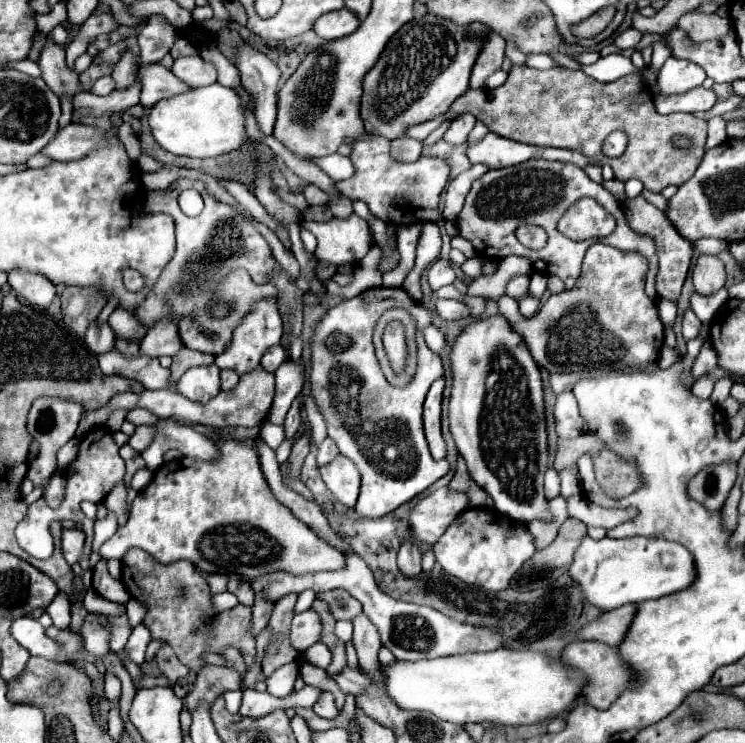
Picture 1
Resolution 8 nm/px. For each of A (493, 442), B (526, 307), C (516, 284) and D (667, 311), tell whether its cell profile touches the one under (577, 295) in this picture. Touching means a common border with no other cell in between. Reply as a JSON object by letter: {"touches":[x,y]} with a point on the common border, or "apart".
{"A":{"touches":[523,339]},"B":{"touches":[522,314]},"C":{"touches":[510,296]},"D":{"touches":[659,316]}}

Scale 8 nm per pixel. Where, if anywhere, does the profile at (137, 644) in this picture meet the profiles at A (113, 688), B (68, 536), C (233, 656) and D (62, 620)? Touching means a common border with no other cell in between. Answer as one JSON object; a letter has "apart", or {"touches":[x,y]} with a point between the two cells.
{"A":"apart","B":"apart","C":"apart","D":"apart"}

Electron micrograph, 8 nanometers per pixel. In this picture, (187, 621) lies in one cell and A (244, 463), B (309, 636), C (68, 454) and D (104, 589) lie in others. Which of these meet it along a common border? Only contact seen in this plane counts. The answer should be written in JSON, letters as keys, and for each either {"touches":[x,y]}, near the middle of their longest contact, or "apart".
{"A":{"touches":[161,561]},"B":"apart","C":"apart","D":{"touches":[125,587]}}

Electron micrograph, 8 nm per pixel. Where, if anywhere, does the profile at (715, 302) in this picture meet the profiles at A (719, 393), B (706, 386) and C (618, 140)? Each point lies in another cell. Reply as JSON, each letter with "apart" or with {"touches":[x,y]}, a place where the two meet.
{"A":"apart","B":"apart","C":"apart"}

